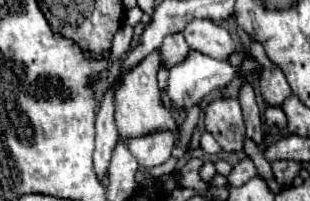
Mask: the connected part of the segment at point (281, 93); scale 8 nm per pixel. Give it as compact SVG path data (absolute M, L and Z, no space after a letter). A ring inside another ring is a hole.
M252 41L250 57L258 59L258 63L262 63L262 75L260 75L262 99L266 101L266 105L282 105L284 99L288 99L292 95L292 89L290 89L282 69L266 57L264 47L258 41Z

